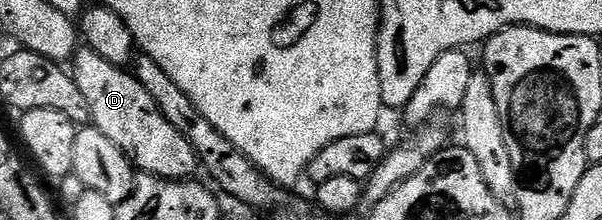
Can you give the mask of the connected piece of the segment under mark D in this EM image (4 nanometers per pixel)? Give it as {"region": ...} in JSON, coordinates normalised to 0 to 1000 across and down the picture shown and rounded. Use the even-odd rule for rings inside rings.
{"region":[[[143,209],[121,255],[118,336],[125,386],[131,386],[131,423],[138,423],[145,459],[153,573],[191,641],[229,782],[302,823],[326,800],[321,791],[331,777],[331,745],[324,677],[317,677],[317,641],[311,641],[311,623],[304,623],[304,605],[297,605],[297,586],[264,514],[264,477],[257,477],[244,405],[231,386],[226,336],[184,295],[184,277],[171,277],[164,241]]]}

